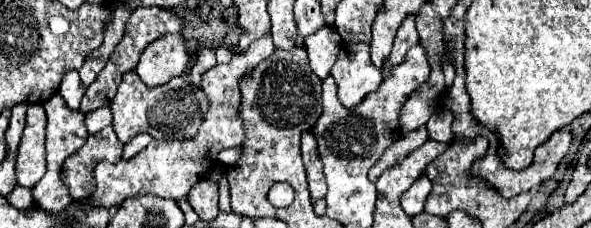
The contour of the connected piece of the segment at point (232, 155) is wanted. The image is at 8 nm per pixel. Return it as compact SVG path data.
M240 147L224 149L218 154L218 162L224 166L231 167L242 155Z

